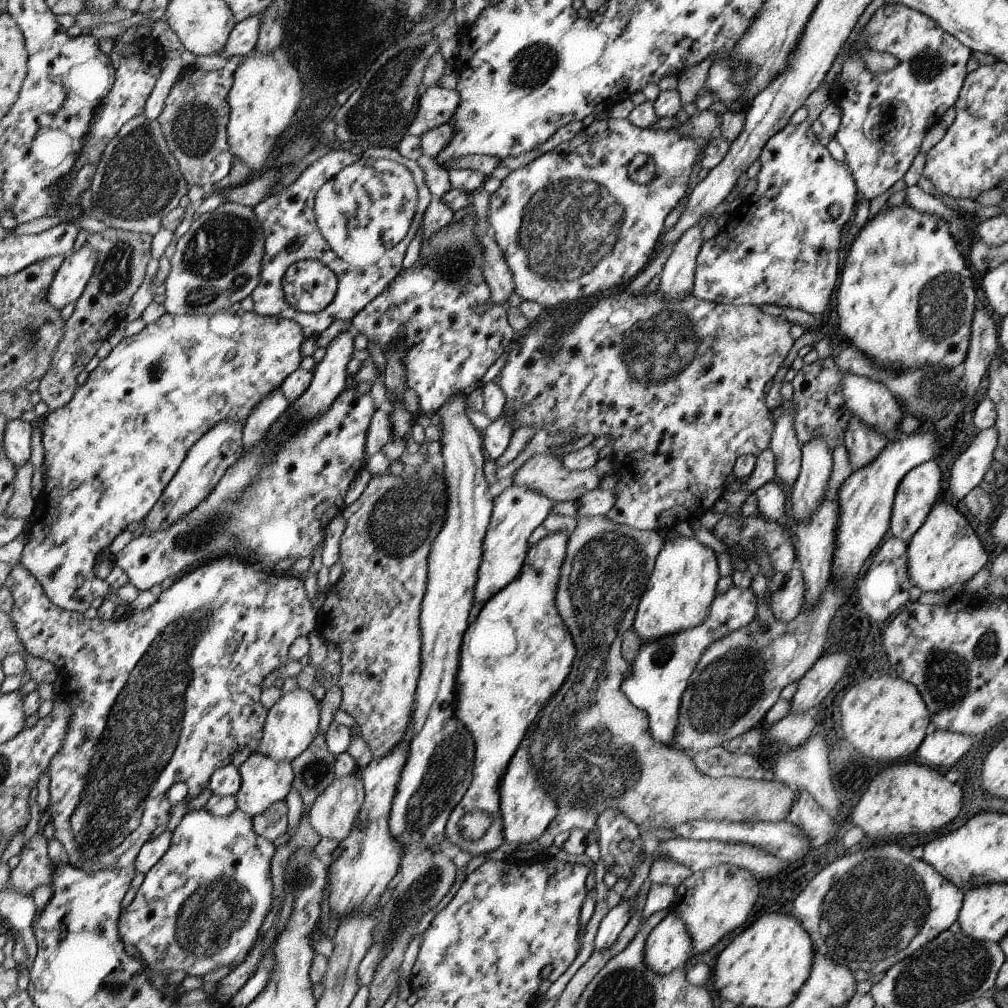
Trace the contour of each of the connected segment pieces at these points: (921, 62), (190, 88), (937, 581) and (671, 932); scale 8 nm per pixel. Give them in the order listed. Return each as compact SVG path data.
M886 4L878 8L862 31L869 49L890 54L891 58L898 60L898 64L890 72L874 74L867 69L861 55L850 57L844 61L841 74L833 82L830 93L841 112L840 126L834 138L844 148L845 163L850 167L860 197L871 201L903 178L920 152L925 134L940 123L950 106L956 104L968 74L966 64L972 50L923 12L904 5Z
M201 68L193 70L175 82L165 100L164 108L156 122L161 123L162 132L168 140L169 149L181 163L181 169L185 173L186 182L192 186L206 187L206 184L220 182L228 177L232 168L232 156L226 154L231 146L228 146L229 136L226 136L226 124L228 124L229 93L233 88L233 73L229 69L218 71L204 71Z
M948 498L937 502L907 544L907 571L923 592L942 592L954 584L964 585L988 562L988 554L972 528L971 518Z
M670 908L662 922L646 937L643 959L654 974L667 975L695 954L686 925Z

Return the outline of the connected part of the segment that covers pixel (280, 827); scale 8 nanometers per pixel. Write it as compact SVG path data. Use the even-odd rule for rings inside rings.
M285 801L275 802L264 813L253 816L253 829L270 842L282 836L287 831L286 828L288 828L288 807Z

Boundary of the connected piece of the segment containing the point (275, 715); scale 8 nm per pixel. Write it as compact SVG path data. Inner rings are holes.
M302 687L282 695L269 709L269 717L266 718L265 733L258 753L269 755L270 758L278 761L292 762L293 758L300 757L318 732L318 720L321 718L318 702L314 697L315 695Z

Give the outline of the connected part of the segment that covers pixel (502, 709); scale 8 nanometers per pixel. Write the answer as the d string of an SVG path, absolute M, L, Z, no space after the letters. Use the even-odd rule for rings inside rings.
M564 532L552 533L528 549L524 564L518 576L497 592L483 607L476 620L469 625L461 646L461 668L457 674L457 717L460 722L478 738L478 766L474 765L474 786L470 787L470 794L466 794L466 802L454 809L454 818L450 819L450 826L445 826L446 842L454 850L469 852L473 857L488 853L505 842L503 824L501 821L501 782L504 780L510 761L517 754L521 742L525 740L534 719L553 696L568 680L573 670L577 656L576 643L569 627L562 622L560 611L557 609L556 594L560 584L561 566L565 562L568 550L569 536ZM480 808L488 812L494 821L484 836L478 841L468 842L458 830L460 818Z

